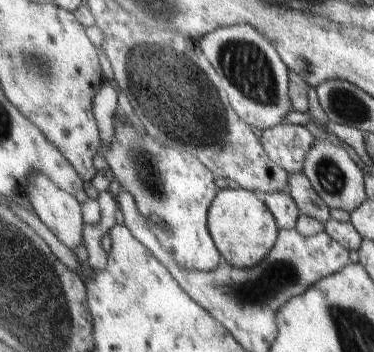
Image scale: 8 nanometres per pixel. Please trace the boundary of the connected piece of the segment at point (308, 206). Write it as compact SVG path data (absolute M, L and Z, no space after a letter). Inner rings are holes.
M302 172L290 173L290 176L290 195L297 202L301 214L315 218L324 224L332 219L331 209L316 192L307 175Z

